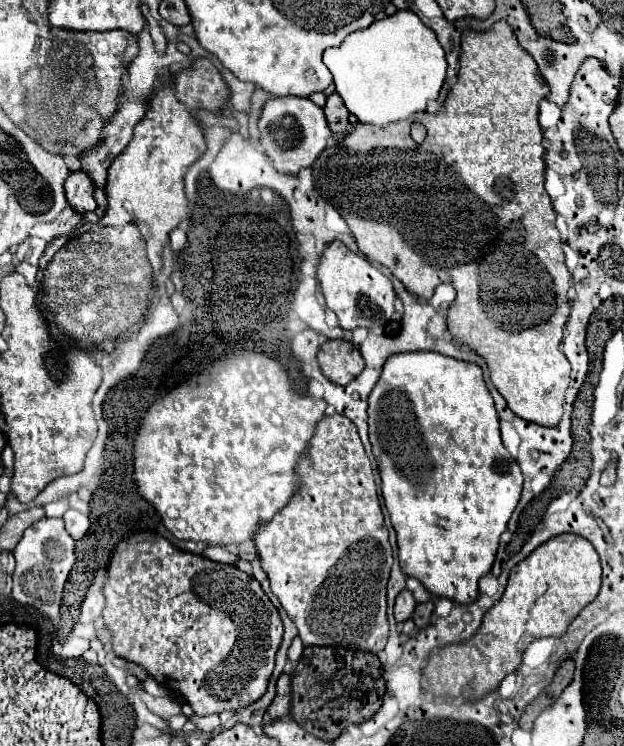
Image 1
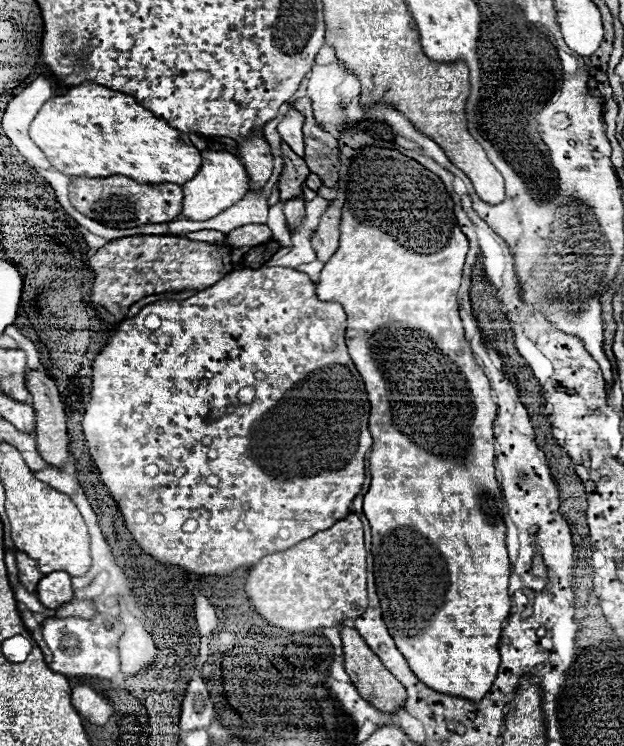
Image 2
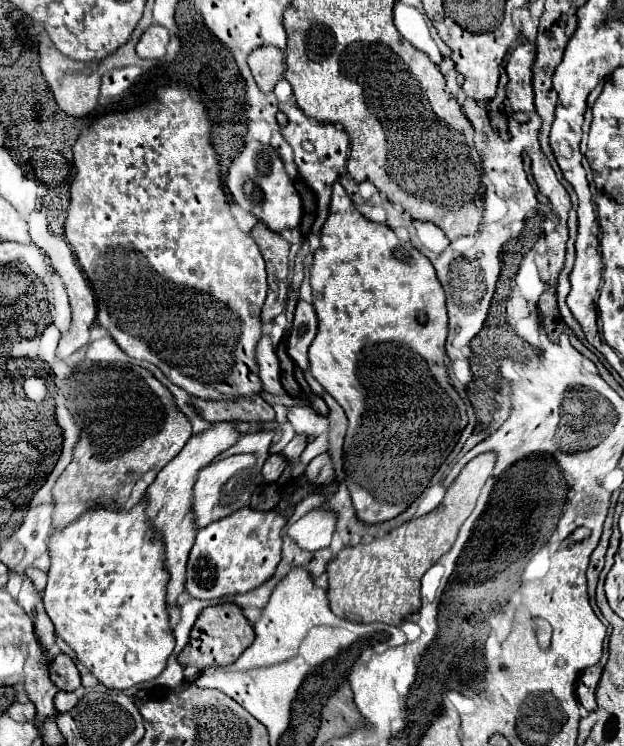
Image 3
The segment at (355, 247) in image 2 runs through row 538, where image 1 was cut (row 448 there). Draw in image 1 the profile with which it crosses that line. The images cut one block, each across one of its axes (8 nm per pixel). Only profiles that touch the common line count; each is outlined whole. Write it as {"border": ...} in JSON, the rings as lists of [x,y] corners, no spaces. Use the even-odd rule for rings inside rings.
{"border":[[[406,352],[406,354],[394,354],[390,360],[386,360],[382,376],[378,384],[374,386],[370,394],[370,406],[368,406],[368,424],[370,424],[370,444],[372,452],[378,462],[378,470],[382,476],[382,494],[384,504],[388,508],[392,526],[398,536],[398,554],[400,554],[400,568],[406,576],[414,576],[430,594],[440,598],[450,598],[458,604],[470,604],[478,598],[478,578],[482,578],[486,572],[490,572],[496,550],[498,550],[498,538],[506,530],[506,524],[520,500],[522,492],[522,472],[516,464],[516,460],[508,454],[508,450],[502,444],[500,438],[500,424],[498,414],[492,402],[492,396],[484,384],[482,370],[474,362],[460,362],[436,352]]]}

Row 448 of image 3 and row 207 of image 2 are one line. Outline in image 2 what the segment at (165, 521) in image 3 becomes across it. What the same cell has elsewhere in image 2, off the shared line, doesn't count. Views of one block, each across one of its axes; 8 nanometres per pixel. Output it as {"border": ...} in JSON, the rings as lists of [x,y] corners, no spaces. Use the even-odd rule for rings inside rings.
{"border":[[[204,150],[200,170],[196,172],[196,176],[192,180],[182,184],[182,192],[184,192],[182,214],[188,220],[202,222],[202,220],[208,220],[208,218],[216,216],[218,212],[232,206],[234,202],[242,200],[246,196],[246,192],[248,192],[248,176],[246,176],[244,166],[240,164],[238,156],[234,156],[230,152]]]}

